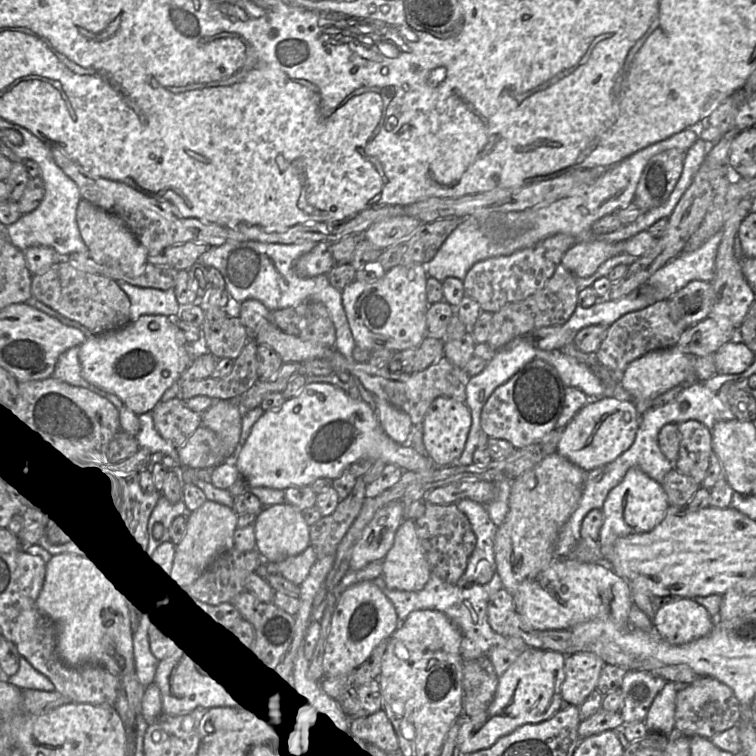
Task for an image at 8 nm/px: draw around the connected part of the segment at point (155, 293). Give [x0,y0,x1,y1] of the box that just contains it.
[117,281,180,322]

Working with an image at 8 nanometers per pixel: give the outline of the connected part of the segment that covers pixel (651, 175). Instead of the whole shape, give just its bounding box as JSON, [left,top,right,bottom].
[634,149,685,210]

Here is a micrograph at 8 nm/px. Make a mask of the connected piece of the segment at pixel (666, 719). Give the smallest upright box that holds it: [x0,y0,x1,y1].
[644,682,676,736]

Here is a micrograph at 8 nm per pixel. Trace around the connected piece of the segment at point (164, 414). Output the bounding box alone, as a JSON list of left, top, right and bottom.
[151,397,203,449]

